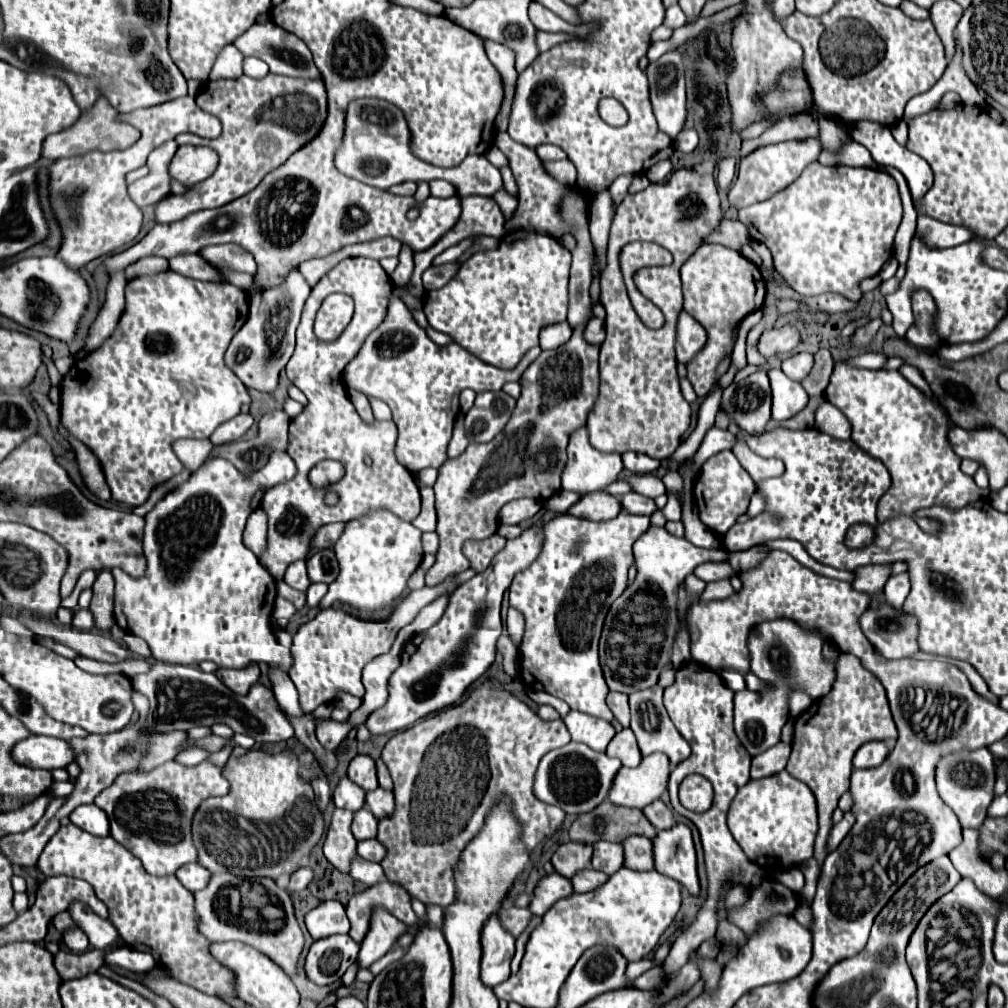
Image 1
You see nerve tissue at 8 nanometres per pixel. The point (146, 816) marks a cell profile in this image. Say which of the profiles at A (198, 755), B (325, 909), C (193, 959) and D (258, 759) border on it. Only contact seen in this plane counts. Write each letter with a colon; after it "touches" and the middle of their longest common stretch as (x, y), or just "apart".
A: touches (189, 765)
B: apart
C: touches (139, 859)
D: touches (199, 806)

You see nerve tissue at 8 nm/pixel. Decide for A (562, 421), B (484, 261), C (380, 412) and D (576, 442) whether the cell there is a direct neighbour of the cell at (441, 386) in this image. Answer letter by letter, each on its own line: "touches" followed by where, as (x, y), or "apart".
A: touches (529, 365)
B: touches (488, 362)
C: touches (385, 404)
D: apart

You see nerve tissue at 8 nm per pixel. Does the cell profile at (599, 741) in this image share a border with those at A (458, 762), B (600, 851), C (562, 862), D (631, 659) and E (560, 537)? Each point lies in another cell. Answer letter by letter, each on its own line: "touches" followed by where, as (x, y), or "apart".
A: touches (567, 728)
B: apart
C: apart
D: apart
E: touches (590, 714)

